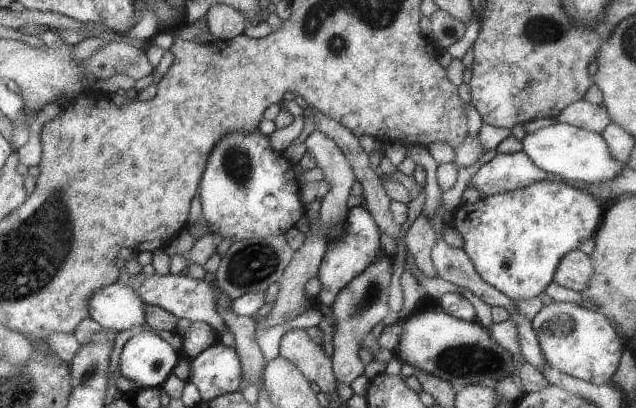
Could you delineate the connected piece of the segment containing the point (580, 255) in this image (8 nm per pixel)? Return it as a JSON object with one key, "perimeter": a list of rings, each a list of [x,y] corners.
{"perimeter":[[[580,248],[572,250],[561,260],[554,277],[559,286],[581,292],[588,288],[594,274],[592,258]]]}

